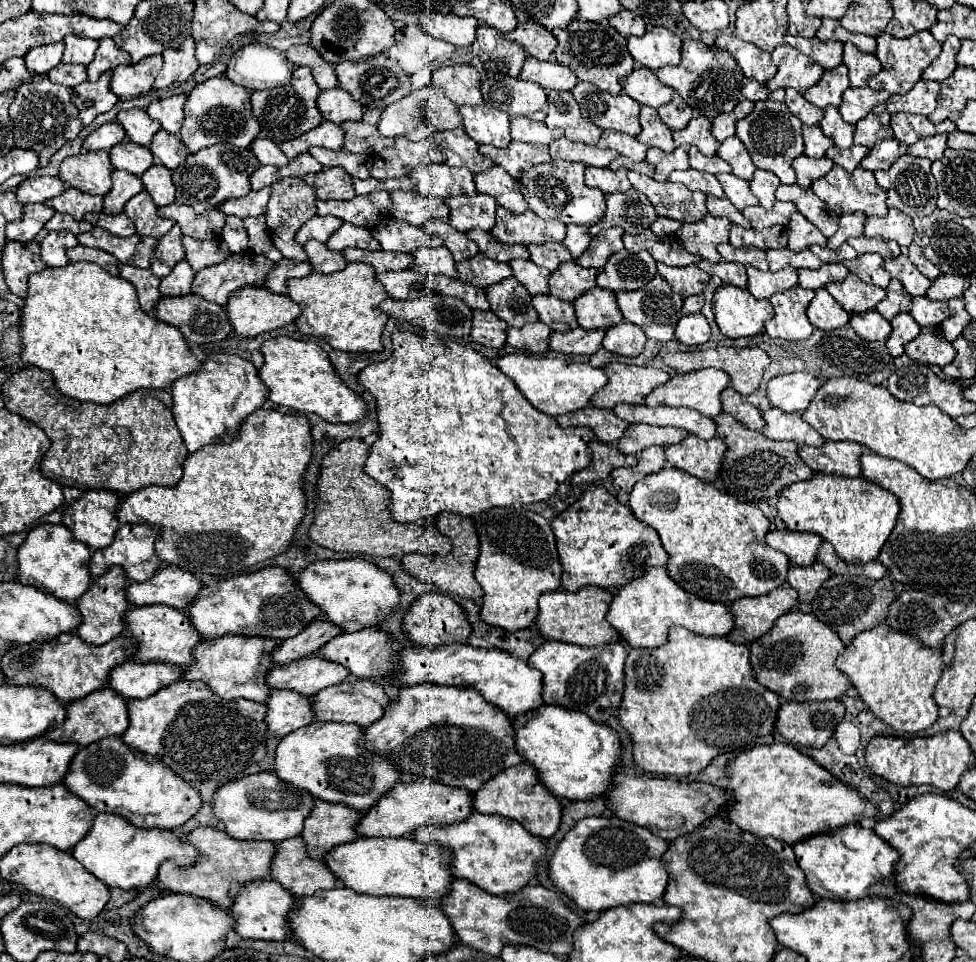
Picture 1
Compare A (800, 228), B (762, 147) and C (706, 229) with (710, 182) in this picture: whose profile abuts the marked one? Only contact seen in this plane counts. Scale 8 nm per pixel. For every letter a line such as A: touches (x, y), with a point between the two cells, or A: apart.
A: apart
B: apart
C: apart

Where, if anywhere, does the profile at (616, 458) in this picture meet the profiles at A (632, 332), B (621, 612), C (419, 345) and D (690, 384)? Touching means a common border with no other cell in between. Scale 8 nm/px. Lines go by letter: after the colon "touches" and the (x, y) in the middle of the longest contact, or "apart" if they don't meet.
A: apart
B: apart
C: touches (591, 456)
D: apart

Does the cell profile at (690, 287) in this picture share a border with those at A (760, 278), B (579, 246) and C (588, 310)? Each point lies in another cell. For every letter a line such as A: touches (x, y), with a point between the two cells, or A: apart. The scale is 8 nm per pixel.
A: apart
B: apart
C: apart

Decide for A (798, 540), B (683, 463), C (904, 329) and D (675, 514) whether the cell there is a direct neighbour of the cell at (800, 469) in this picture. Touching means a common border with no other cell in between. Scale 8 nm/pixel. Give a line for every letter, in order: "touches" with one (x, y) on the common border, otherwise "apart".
A: apart
B: touches (724, 453)
C: apart
D: touches (739, 498)

